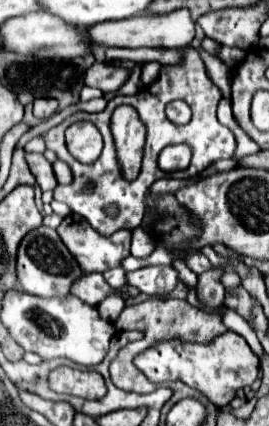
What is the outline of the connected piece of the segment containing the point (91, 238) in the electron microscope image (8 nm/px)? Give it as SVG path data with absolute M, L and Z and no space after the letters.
M69 214L59 224L57 232L59 232L63 244L69 248L69 252L79 262L79 266L83 268L85 274L91 274L91 272L101 274L101 272L105 272L109 268L119 266L129 256L129 242L131 242L131 232L129 230L119 230L113 236L101 236L97 230L91 228L91 224L85 218L81 218L77 214Z

